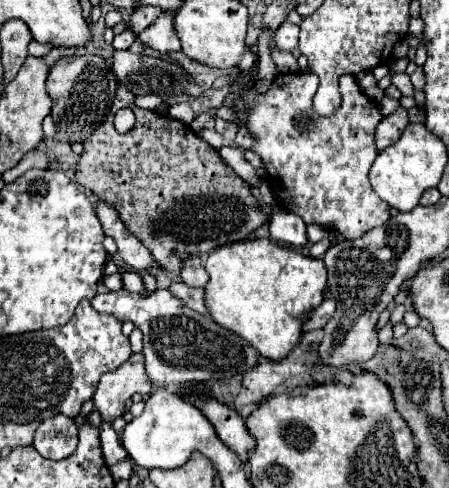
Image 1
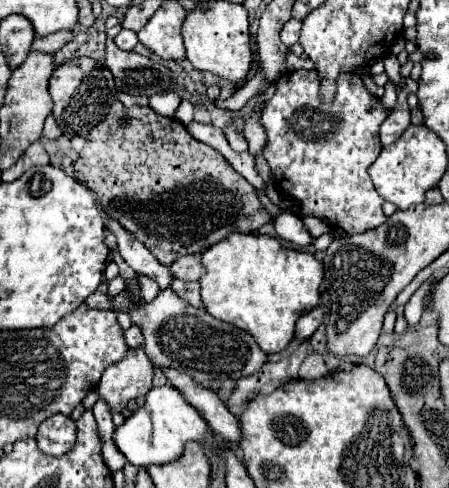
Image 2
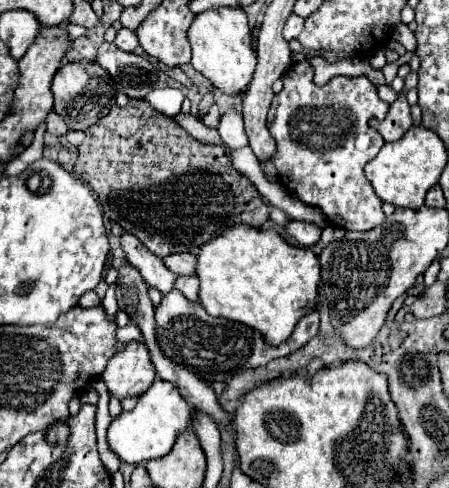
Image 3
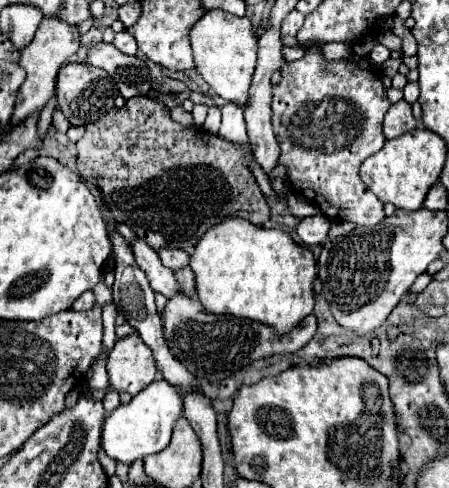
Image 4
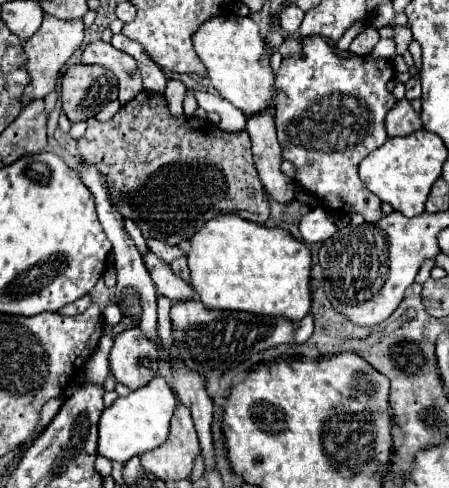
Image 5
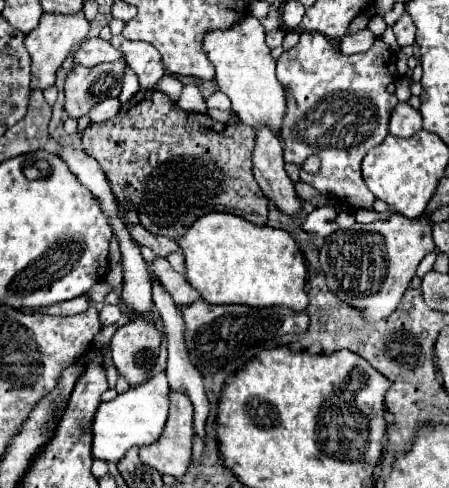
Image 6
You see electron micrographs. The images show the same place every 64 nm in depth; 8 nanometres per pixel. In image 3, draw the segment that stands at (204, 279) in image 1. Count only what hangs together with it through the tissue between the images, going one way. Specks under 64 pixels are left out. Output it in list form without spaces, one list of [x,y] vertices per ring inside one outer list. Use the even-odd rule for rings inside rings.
[[[170,254],[168,258],[164,258],[164,264],[176,276],[194,276],[194,272],[196,272],[196,256],[194,254]]]

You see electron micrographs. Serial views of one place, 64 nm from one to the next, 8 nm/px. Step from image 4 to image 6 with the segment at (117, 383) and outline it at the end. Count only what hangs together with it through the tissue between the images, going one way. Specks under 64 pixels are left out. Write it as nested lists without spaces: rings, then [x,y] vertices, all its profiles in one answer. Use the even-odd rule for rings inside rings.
[[[136,318],[126,326],[120,326],[110,340],[110,356],[122,378],[134,388],[150,378],[154,362],[158,358],[160,334],[154,322]]]

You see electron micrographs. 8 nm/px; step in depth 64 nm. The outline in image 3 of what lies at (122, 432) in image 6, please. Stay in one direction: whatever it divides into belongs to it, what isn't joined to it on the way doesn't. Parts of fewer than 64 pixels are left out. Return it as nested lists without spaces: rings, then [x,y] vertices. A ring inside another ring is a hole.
[[[156,380],[150,390],[138,398],[138,404],[132,412],[122,412],[116,420],[112,420],[108,428],[108,444],[122,462],[136,466],[172,452],[178,436],[184,432],[194,432],[192,408],[172,384]]]

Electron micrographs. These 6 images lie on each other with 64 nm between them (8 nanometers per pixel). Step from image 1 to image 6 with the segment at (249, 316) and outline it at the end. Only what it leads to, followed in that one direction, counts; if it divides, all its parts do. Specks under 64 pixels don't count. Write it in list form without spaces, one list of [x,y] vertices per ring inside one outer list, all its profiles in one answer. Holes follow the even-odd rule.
[[[210,212],[178,238],[186,260],[186,278],[208,304],[282,306],[304,312],[308,306],[308,268],[296,240],[280,228],[256,226],[236,214]]]

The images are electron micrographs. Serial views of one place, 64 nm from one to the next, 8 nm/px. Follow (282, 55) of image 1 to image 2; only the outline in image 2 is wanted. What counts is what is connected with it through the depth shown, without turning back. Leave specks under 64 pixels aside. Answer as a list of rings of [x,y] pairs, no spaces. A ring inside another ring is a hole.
[[[288,52],[286,54],[286,70],[292,72],[296,68],[314,68],[314,64],[312,64],[312,60],[302,60],[302,58],[294,56],[292,52]]]

